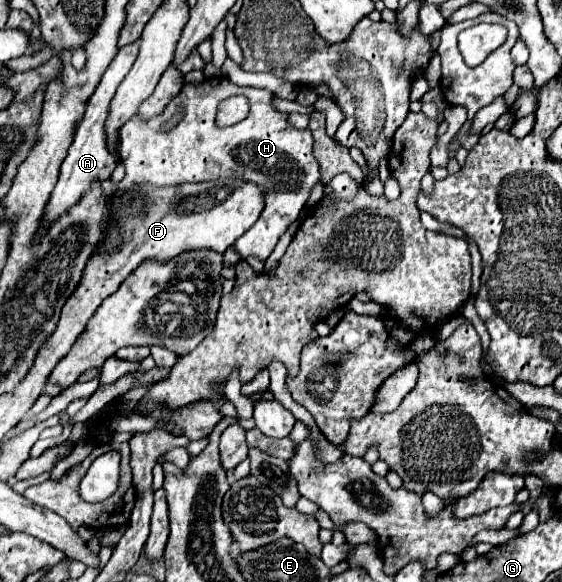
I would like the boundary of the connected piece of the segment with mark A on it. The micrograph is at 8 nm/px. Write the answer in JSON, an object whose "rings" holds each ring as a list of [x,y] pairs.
{"rings":[[[139,41],[131,43],[131,45],[125,45],[119,49],[117,57],[113,59],[113,63],[109,65],[109,69],[103,73],[95,93],[89,97],[87,101],[87,107],[85,107],[85,115],[75,131],[75,137],[73,137],[73,143],[71,147],[67,149],[67,157],[65,161],[61,163],[61,171],[59,171],[59,181],[49,197],[49,203],[45,207],[45,215],[41,219],[41,225],[35,233],[37,239],[45,237],[47,235],[47,229],[49,225],[53,225],[63,213],[67,213],[73,205],[79,203],[79,199],[83,197],[83,193],[87,193],[87,189],[91,189],[91,185],[101,185],[105,179],[109,179],[109,175],[113,173],[115,165],[117,165],[117,157],[111,155],[105,147],[105,131],[103,131],[103,123],[105,123],[105,117],[107,117],[107,111],[109,111],[109,103],[111,103],[111,97],[115,95],[119,83],[125,79],[125,75],[129,73],[131,65],[135,63],[135,57],[139,53]]]}

